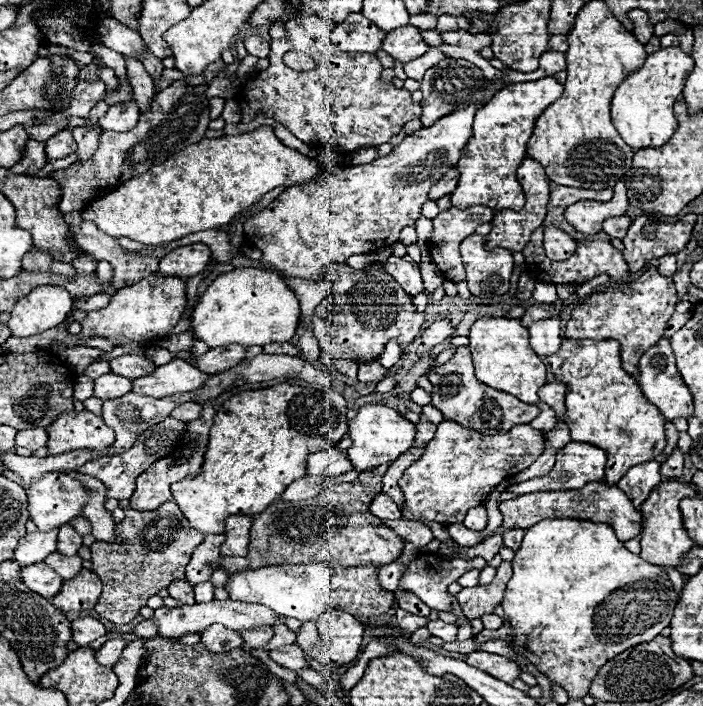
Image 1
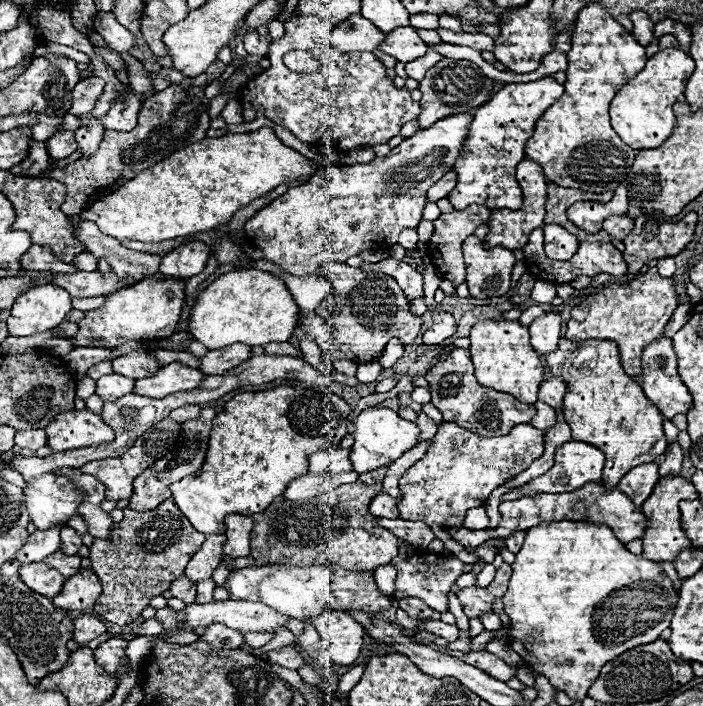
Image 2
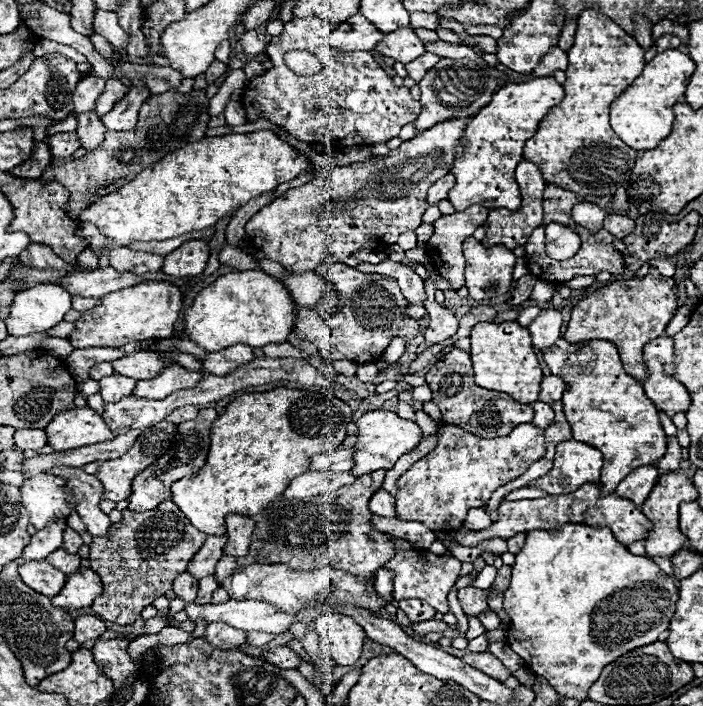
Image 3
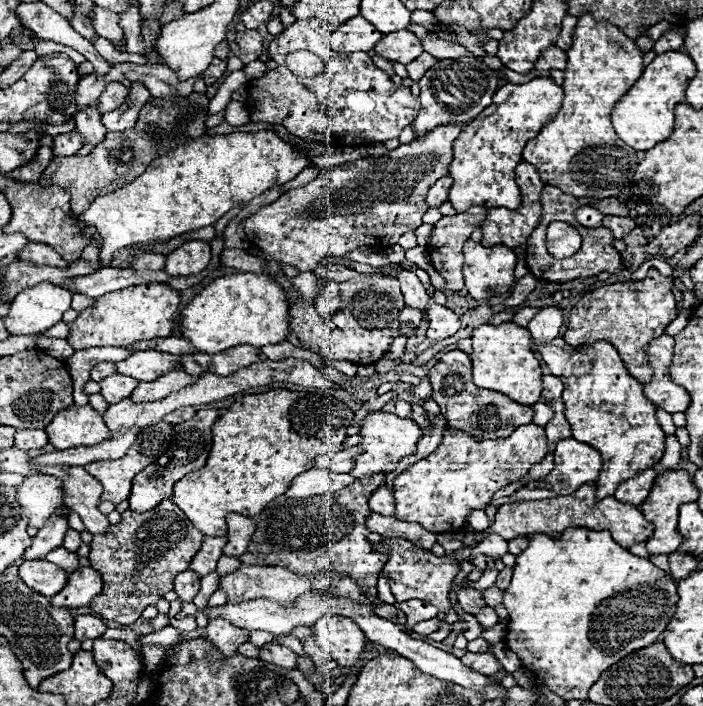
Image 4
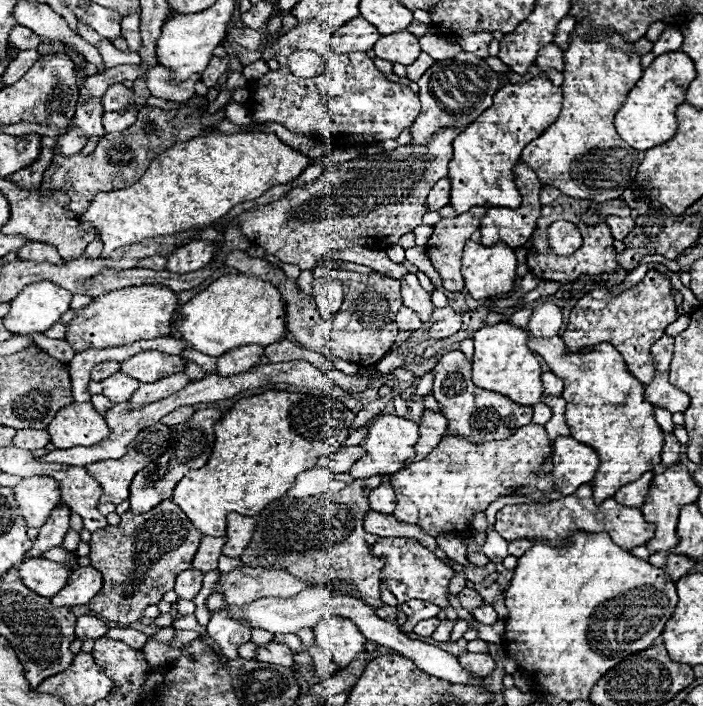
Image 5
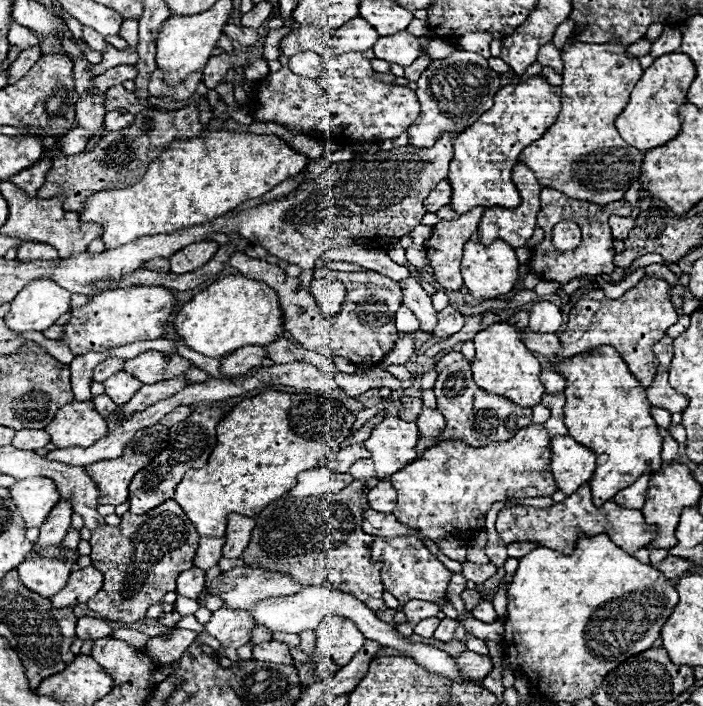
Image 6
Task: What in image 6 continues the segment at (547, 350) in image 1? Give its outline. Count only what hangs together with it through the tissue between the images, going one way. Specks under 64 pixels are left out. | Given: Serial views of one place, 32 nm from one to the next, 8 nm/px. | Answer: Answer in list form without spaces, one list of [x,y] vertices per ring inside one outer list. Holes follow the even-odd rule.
[[[538,302],[532,310],[530,310],[530,324],[532,330],[540,332],[540,334],[554,334],[560,330],[562,326],[562,314],[560,308],[552,302]]]

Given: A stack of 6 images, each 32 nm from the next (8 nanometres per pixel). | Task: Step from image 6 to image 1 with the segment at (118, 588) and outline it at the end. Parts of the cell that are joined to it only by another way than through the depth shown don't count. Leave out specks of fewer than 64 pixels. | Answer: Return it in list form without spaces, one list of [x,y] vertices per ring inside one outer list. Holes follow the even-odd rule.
[[[174,502],[162,504],[158,510],[136,512],[126,508],[126,518],[116,526],[122,544],[98,542],[90,546],[94,572],[100,576],[104,590],[96,602],[96,612],[114,622],[128,624],[136,618],[138,610],[146,606],[146,600],[158,590],[168,588],[176,580],[184,580],[190,554],[200,546],[204,534],[194,530]]]

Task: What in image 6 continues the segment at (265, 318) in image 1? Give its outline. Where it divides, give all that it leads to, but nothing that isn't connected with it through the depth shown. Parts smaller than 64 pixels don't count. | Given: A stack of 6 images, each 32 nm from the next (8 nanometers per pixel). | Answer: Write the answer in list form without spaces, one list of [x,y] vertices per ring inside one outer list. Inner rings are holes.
[[[224,276],[182,306],[174,328],[188,348],[210,358],[222,358],[248,344],[268,346],[284,334],[284,318],[274,288],[246,276]]]

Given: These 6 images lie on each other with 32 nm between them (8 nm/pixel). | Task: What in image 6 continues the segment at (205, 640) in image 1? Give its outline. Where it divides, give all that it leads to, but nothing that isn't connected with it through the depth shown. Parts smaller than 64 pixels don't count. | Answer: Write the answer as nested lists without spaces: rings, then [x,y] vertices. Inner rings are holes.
[[[222,608],[214,612],[210,622],[206,624],[206,632],[222,644],[230,660],[236,660],[238,658],[236,650],[242,644],[250,642],[252,630],[254,630],[254,620],[250,618],[250,614],[242,610],[230,610],[230,608]]]

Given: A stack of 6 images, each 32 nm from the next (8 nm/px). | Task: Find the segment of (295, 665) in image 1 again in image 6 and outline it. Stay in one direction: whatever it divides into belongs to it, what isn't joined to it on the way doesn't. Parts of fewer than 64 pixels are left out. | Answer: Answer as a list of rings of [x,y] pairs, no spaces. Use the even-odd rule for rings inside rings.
[[[264,642],[254,646],[254,660],[262,660],[262,662],[274,662],[274,664],[294,664],[290,650],[286,644],[282,642]]]

